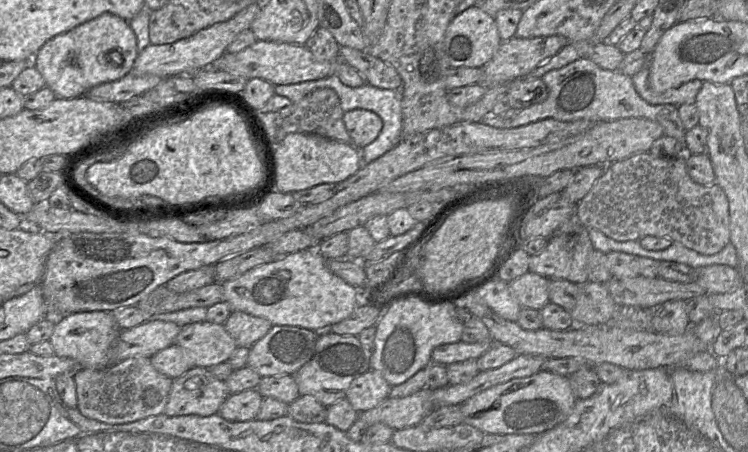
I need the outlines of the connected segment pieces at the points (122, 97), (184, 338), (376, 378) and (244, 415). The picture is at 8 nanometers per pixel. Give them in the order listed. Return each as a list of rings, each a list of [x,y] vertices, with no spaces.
[[[128,73],[117,81],[103,83],[89,89],[83,96],[96,101],[121,103],[153,89],[162,79],[157,75]]]
[[[208,321],[181,327],[174,344],[184,350],[192,367],[204,368],[228,361],[237,348],[223,324]]]
[[[369,369],[351,382],[346,399],[358,413],[361,413],[387,399],[391,388],[379,371]]]
[[[257,389],[230,394],[218,414],[230,422],[254,420],[258,415],[263,398]]]

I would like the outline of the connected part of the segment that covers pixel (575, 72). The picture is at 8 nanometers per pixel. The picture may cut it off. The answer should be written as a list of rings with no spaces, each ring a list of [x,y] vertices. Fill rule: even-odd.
[[[587,57],[573,61],[562,68],[550,70],[542,77],[548,89],[545,101],[523,108],[511,119],[503,119],[492,111],[482,122],[495,128],[516,128],[539,120],[552,118],[559,121],[589,120],[592,123],[620,118],[646,118],[658,122],[664,134],[685,142],[686,129],[680,119],[678,107],[673,104],[650,104],[636,91],[632,78],[619,70],[605,70]]]

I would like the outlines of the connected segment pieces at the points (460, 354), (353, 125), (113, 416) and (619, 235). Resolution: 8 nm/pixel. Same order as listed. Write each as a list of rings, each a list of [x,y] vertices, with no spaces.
[[[493,341],[479,343],[456,343],[442,344],[437,346],[431,355],[431,362],[435,364],[448,365],[463,362],[468,359],[478,359],[493,345]]]
[[[353,109],[343,115],[345,127],[352,139],[352,145],[360,149],[374,141],[383,127],[383,121],[375,112]]]
[[[143,356],[131,357],[121,362],[112,364],[109,367],[102,368],[102,369],[80,369],[78,370],[74,374],[74,382],[76,384],[76,394],[77,394],[77,407],[76,408],[85,417],[100,421],[100,422],[108,423],[108,424],[125,424],[125,423],[134,422],[140,419],[145,419],[147,417],[164,414],[164,410],[168,402],[169,394],[172,388],[173,379],[158,372],[153,367],[150,358],[151,357],[143,357]]]
[[[650,152],[634,154],[623,160],[613,162],[604,167],[604,172],[593,184],[589,192],[576,205],[575,215],[583,228],[592,227],[616,241],[638,240],[646,236],[668,237],[682,243],[685,247],[704,255],[712,255],[721,251],[730,242],[729,202],[724,190],[717,183],[701,185],[695,182],[687,172],[685,157],[663,159],[653,156]]]

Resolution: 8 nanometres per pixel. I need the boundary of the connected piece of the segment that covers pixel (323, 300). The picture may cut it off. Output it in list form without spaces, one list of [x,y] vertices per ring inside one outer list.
[[[316,249],[301,250],[277,257],[221,284],[224,290],[224,302],[228,303],[231,312],[245,312],[265,318],[272,325],[297,326],[316,331],[318,335],[330,331],[332,325],[346,319],[363,301],[361,291],[333,274],[326,265],[326,259]]]

